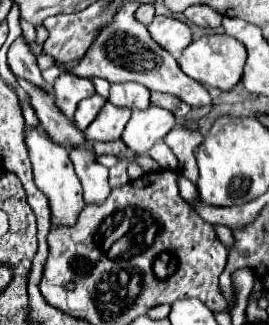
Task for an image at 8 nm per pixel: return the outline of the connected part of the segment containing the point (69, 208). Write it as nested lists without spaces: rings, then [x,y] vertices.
[[[27,127],[25,133],[25,145],[29,149],[31,165],[33,165],[33,177],[37,187],[47,195],[51,211],[53,211],[53,225],[73,225],[77,221],[77,215],[83,207],[83,195],[81,195],[81,183],[73,171],[73,163],[65,147],[59,143],[53,143],[41,127]]]

